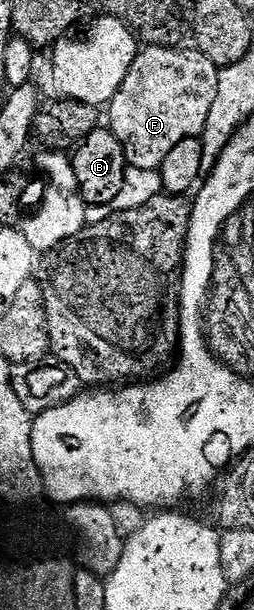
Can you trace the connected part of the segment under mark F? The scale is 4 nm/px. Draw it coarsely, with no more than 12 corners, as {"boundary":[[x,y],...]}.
{"boundary":[[144,45],[109,104],[128,166],[199,138],[220,67]]}

